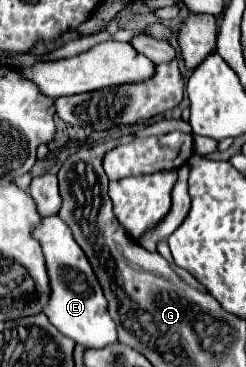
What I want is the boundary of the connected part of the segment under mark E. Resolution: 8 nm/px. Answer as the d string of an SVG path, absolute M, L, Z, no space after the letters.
M49 216L43 218L43 222L33 230L33 236L43 246L43 254L51 278L51 298L45 308L45 314L51 320L51 324L85 348L105 348L109 344L119 342L117 326L109 316L107 300L101 290L101 284L85 252L81 252L81 246L73 240L71 228L59 216Z

